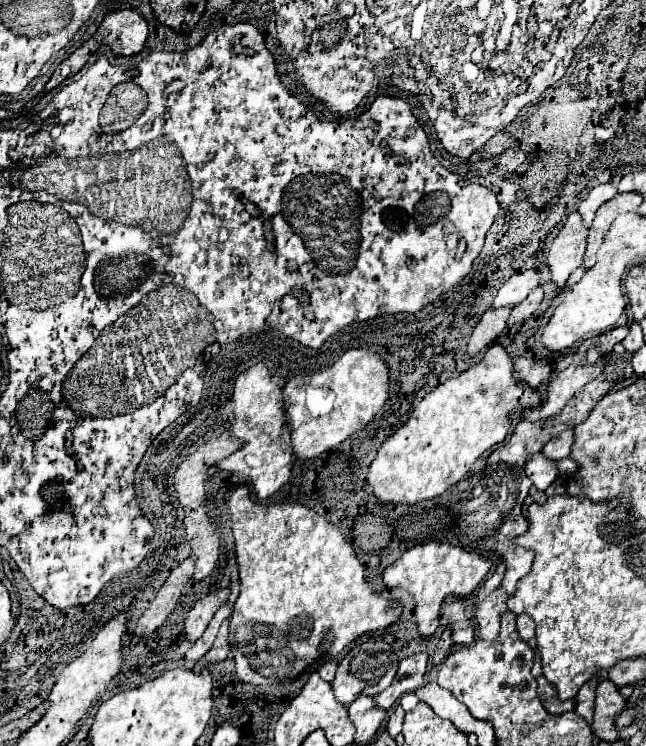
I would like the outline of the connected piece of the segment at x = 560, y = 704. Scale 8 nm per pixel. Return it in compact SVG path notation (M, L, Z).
M545 677L539 679L539 691L537 693L539 693L539 699L541 699L543 707L553 715L567 713L567 711L571 711L575 707L575 699L573 701L559 701L557 693L555 693L555 687Z

